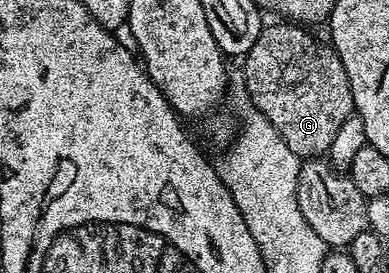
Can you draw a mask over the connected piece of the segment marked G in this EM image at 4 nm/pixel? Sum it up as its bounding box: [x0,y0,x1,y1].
[242,22,355,158]

